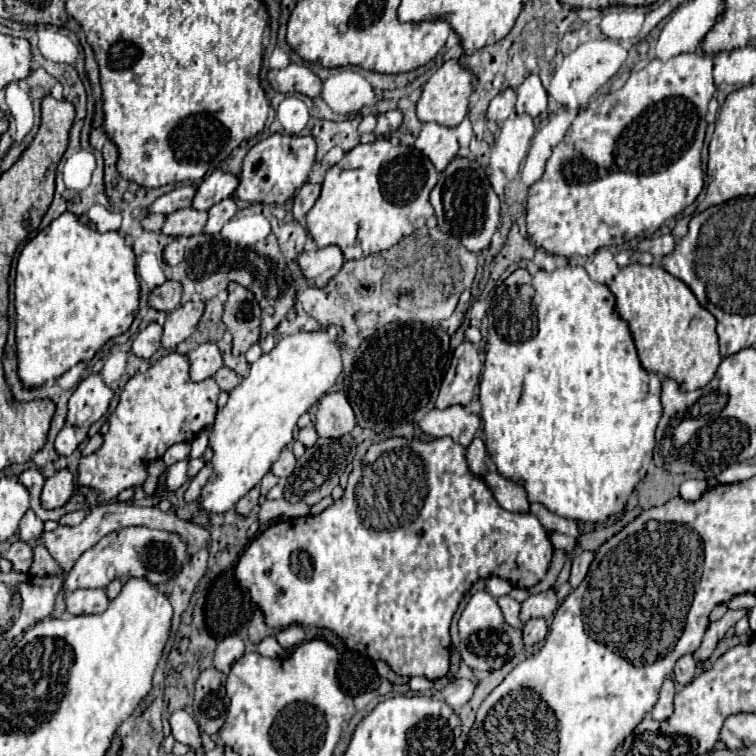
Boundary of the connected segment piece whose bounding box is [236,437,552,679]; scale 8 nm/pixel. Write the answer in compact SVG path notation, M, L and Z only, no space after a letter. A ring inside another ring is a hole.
M392 437L392 439L384 439L384 441L370 445L360 467L350 473L342 499L332 503L326 511L322 511L320 515L308 515L308 517L274 523L260 537L256 537L246 547L242 557L238 559L236 579L244 589L250 591L252 601L262 609L262 613L266 617L266 625L272 629L288 627L292 623L330 629L338 637L352 643L354 649L358 649L360 653L372 657L374 661L378 661L378 659L386 661L392 667L392 671L400 677L424 675L428 679L440 679L448 673L448 665L450 665L450 633L448 633L448 629L450 629L452 617L454 617L464 593L478 579L488 579L488 577L502 577L518 589L530 589L540 579L544 579L550 559L552 559L552 543L548 539L548 533L540 525L540 521L532 513L510 513L510 511L502 509L496 503L492 491L486 487L484 479L470 473L470 469L466 465L466 449L462 445L454 443L448 437L432 439L432 441ZM368 493L372 493L374 499L370 499Z

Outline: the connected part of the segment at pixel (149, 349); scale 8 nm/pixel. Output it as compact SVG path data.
M150 323L134 339L134 345L132 345L134 355L142 359L150 359L160 349L160 339L162 339L162 327L158 323Z

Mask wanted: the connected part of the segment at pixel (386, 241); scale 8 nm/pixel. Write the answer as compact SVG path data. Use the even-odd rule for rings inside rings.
M378 139L370 145L358 145L346 153L346 157L328 169L322 193L316 205L306 215L306 229L316 241L318 247L338 245L344 251L344 259L362 259L372 253L380 253L384 249L394 247L400 239L412 235L420 229L428 217L434 215L428 195L436 185L436 169L432 167L430 159L420 155L420 151L392 145L388 139Z

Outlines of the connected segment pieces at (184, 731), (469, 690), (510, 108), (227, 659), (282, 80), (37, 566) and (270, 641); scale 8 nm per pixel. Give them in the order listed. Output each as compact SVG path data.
M176 711L170 717L170 725L172 725L172 735L176 741L192 747L196 753L202 751L202 735L194 717L190 717L186 711Z
M454 679L448 687L444 687L438 695L442 695L442 699L454 709L460 711L474 695L476 691L476 683L468 681L468 679Z
M504 89L500 95L496 95L490 101L490 107L488 107L486 115L488 115L488 119L502 125L514 113L514 105L516 105L516 91L514 89Z
M228 635L222 639L214 653L214 667L222 673L228 673L232 663L244 655L244 641L238 635Z
M290 63L286 69L272 69L268 73L268 81L274 87L274 91L280 93L302 93L310 99L320 97L322 93L322 79L310 71L306 65Z
M36 547L34 549L34 561L30 567L30 575L56 575L60 573L60 569L56 567L56 561L48 555L48 551L44 547Z
M266 637L260 645L258 645L258 653L264 655L264 657L270 657L270 659L278 659L284 651L282 647L278 645L278 641L274 637Z

